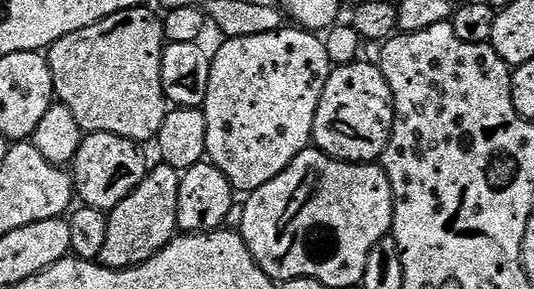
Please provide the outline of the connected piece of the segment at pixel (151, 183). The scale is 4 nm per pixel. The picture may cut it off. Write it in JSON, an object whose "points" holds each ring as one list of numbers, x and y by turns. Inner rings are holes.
{"points":[[159,163,147,171,140,186,111,209,107,215,108,231,98,262,108,269,130,269,154,257,177,235,176,205,180,174]]}

